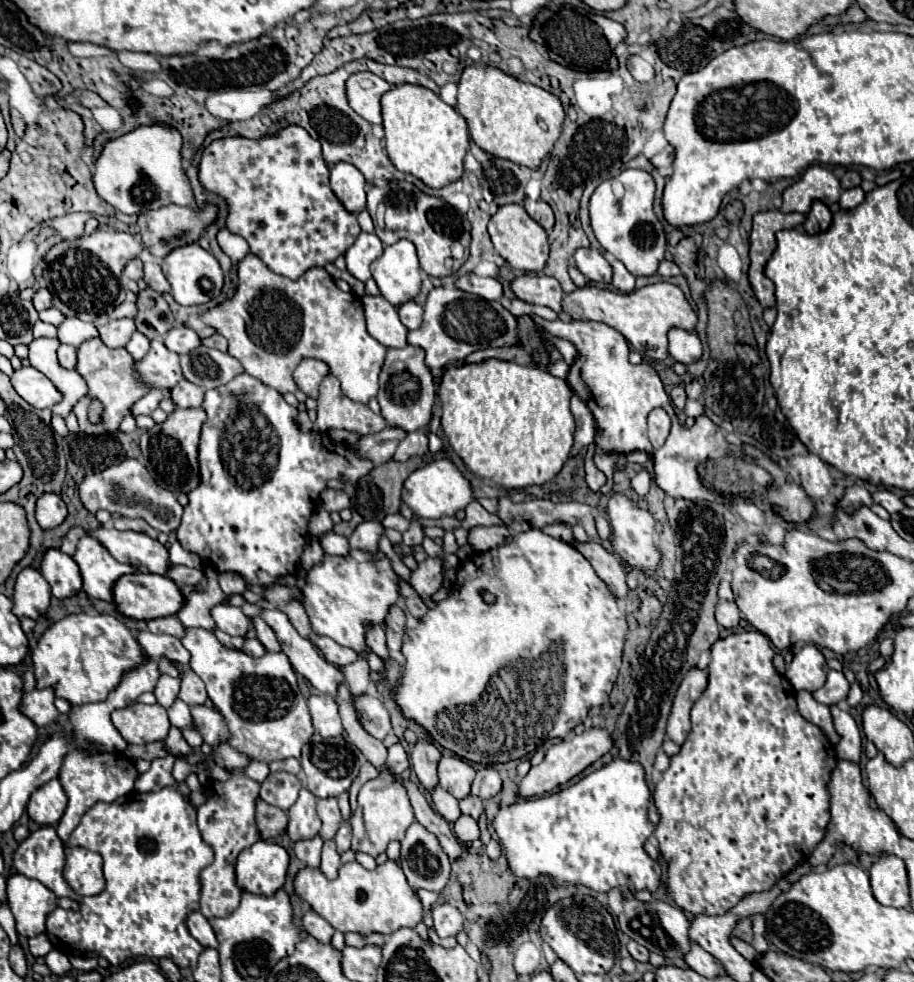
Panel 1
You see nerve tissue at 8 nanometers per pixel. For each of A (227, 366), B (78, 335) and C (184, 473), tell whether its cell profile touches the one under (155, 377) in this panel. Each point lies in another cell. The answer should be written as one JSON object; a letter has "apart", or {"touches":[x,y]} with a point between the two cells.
{"A":{"touches":[180,367]},"B":"apart","C":"apart"}

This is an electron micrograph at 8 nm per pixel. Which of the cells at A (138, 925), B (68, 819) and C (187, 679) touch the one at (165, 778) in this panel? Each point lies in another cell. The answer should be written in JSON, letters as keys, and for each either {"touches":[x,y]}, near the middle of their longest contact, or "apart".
{"A":{"touches":[161,789]},"B":{"touches":[135,782]},"C":"apart"}

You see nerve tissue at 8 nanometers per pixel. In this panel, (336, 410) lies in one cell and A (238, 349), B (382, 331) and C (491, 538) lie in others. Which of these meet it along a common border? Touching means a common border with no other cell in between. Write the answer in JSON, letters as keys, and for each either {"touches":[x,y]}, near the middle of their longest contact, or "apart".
{"A":{"touches":[343,392]},"B":"apart","C":"apart"}

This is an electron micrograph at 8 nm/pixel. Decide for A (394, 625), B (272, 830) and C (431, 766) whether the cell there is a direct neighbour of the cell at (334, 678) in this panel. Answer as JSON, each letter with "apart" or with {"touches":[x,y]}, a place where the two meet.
{"A":"apart","B":"apart","C":"apart"}

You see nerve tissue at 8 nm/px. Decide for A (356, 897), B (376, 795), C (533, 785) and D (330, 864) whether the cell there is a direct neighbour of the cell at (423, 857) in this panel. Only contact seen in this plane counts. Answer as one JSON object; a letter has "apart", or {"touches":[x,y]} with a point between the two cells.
{"A":{"touches":[406,877]},"B":{"touches":[406,829]},"C":"apart","D":"apart"}

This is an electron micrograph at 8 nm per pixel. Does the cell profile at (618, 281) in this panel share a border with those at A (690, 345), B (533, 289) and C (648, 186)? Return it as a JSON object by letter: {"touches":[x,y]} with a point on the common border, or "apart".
{"A":"apart","B":"apart","C":{"touches":[622,262]}}

